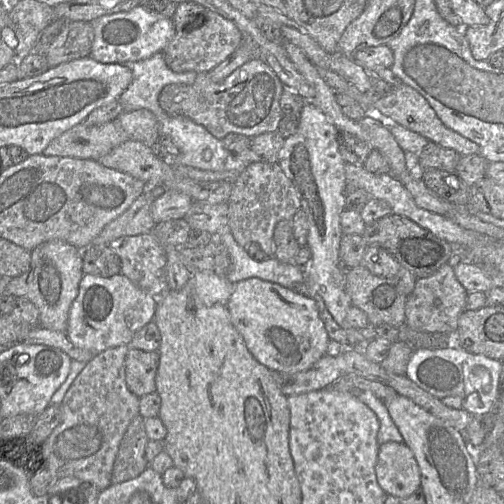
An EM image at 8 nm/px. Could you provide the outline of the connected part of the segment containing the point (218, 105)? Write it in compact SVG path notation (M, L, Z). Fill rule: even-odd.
M252 58L240 68L232 72L220 83L209 78L209 73L197 73L191 85L169 84L160 92L159 105L171 116L183 116L205 127L214 137L223 139L229 134L241 134L246 137L255 137L264 133L278 131L283 111L280 99L285 89L277 74L261 59Z

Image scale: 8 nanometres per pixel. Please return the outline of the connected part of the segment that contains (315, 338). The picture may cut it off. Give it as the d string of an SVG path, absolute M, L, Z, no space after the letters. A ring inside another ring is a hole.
M251 277L235 283L227 308L248 350L271 370L297 373L309 369L326 354L328 332L316 301L280 284Z

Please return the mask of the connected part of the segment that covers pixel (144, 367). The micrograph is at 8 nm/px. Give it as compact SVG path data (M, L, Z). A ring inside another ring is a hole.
M130 348L125 358L125 379L128 389L138 396L156 392L156 373L159 366L157 351Z

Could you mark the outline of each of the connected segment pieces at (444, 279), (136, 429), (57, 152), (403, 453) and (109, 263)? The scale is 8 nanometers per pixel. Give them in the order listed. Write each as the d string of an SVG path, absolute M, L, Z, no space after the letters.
M448 263L442 265L435 273L428 277L418 278L415 283L414 290L408 296L405 306L405 315L407 324L416 331L430 333L455 334L458 327L459 316L465 311L468 291L456 278L454 267Z
M138 414L130 422L120 442L113 465L111 484L134 479L149 466L145 457L148 440L145 418Z
M116 120L94 126L82 122L54 139L42 154L99 161L127 140L129 136Z
M390 441L379 446L375 473L387 495L407 498L421 487L418 463L404 442Z
M89 245L83 252L83 273L111 277L121 273L121 260L109 245Z

